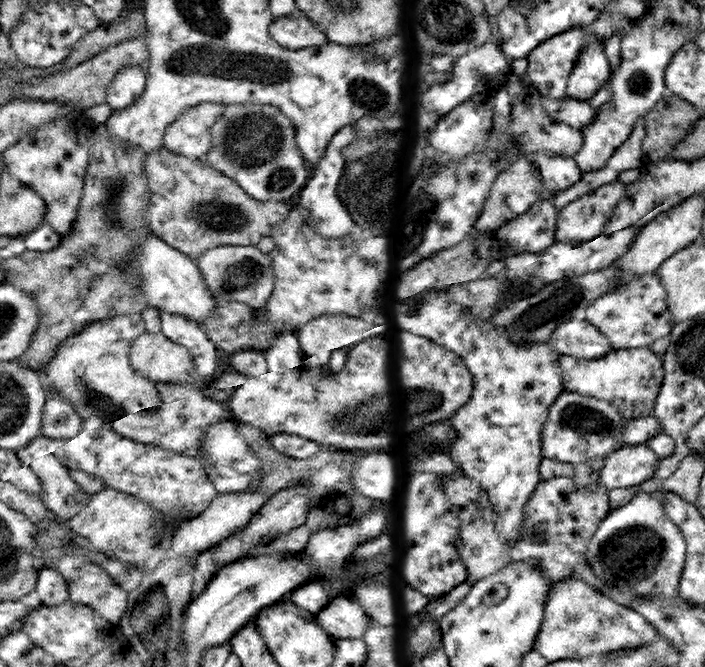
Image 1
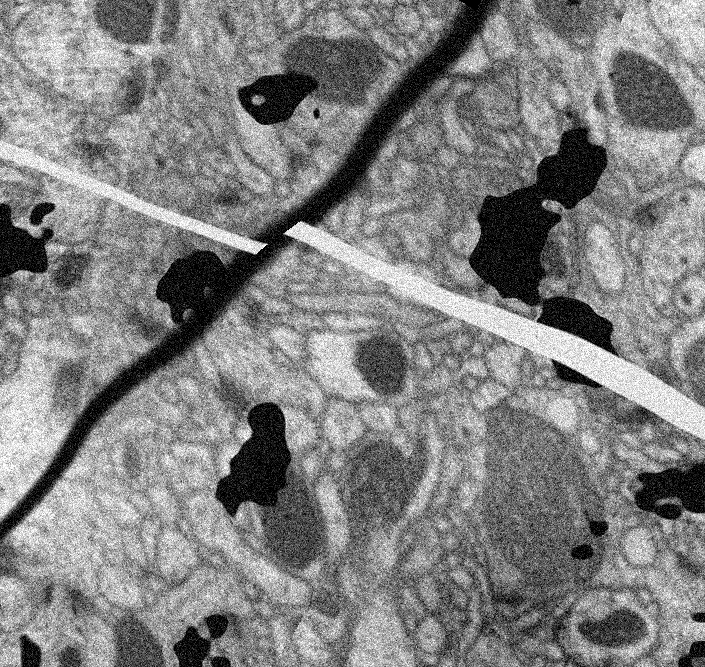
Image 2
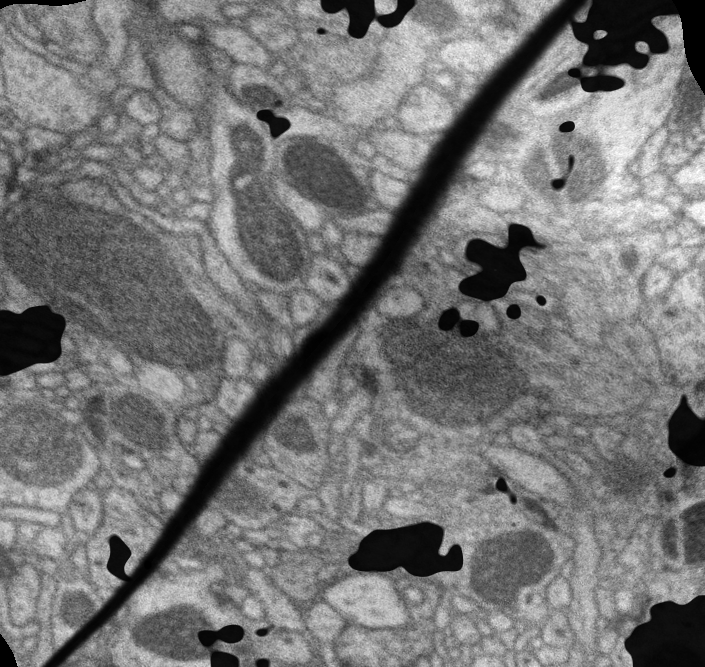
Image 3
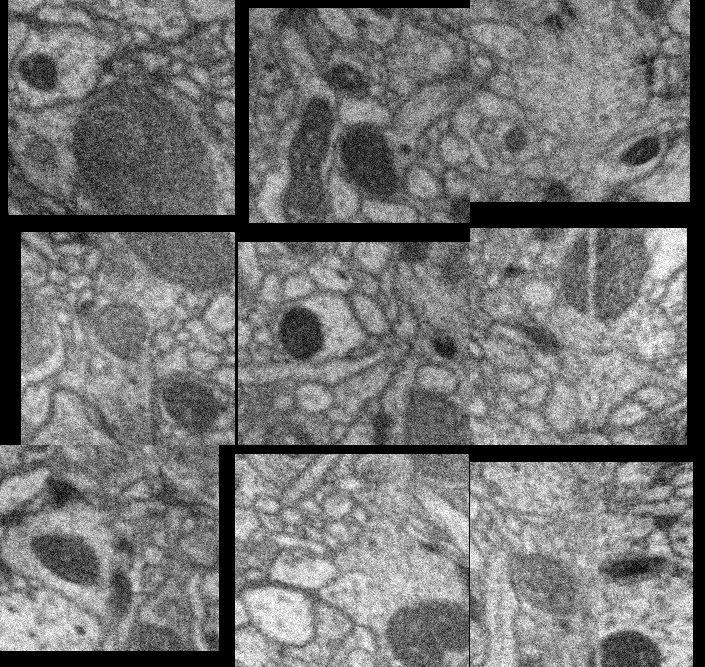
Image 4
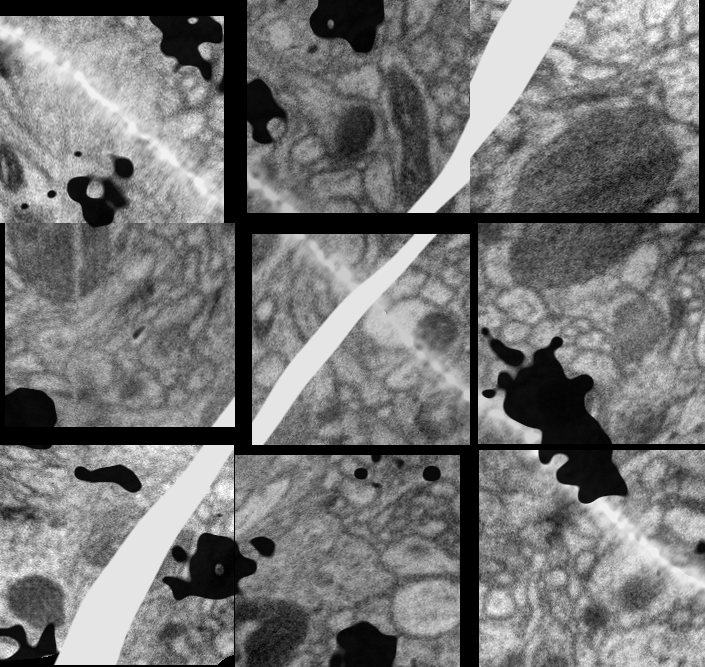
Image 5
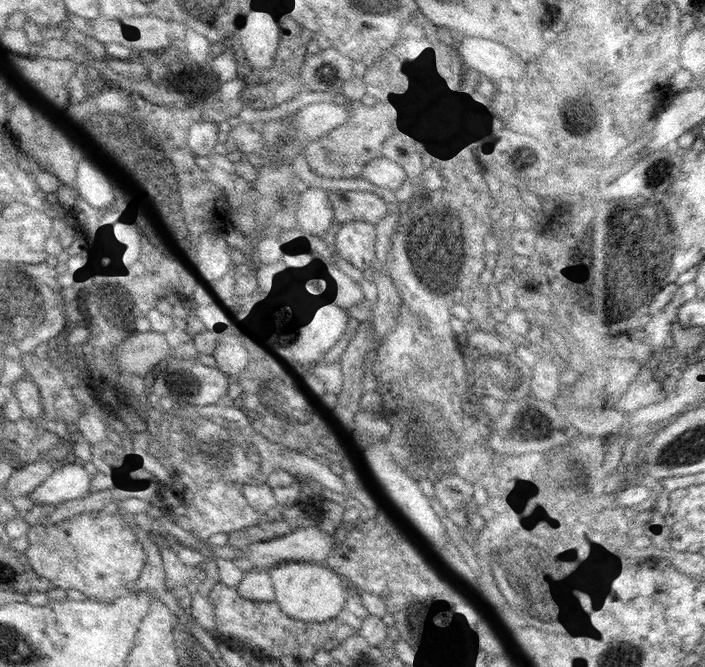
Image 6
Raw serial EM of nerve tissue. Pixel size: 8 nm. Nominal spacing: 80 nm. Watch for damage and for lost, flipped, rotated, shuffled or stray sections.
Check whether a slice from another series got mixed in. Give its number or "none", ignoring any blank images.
1

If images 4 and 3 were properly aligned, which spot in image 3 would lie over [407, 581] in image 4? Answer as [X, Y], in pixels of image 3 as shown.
[473, 529]

